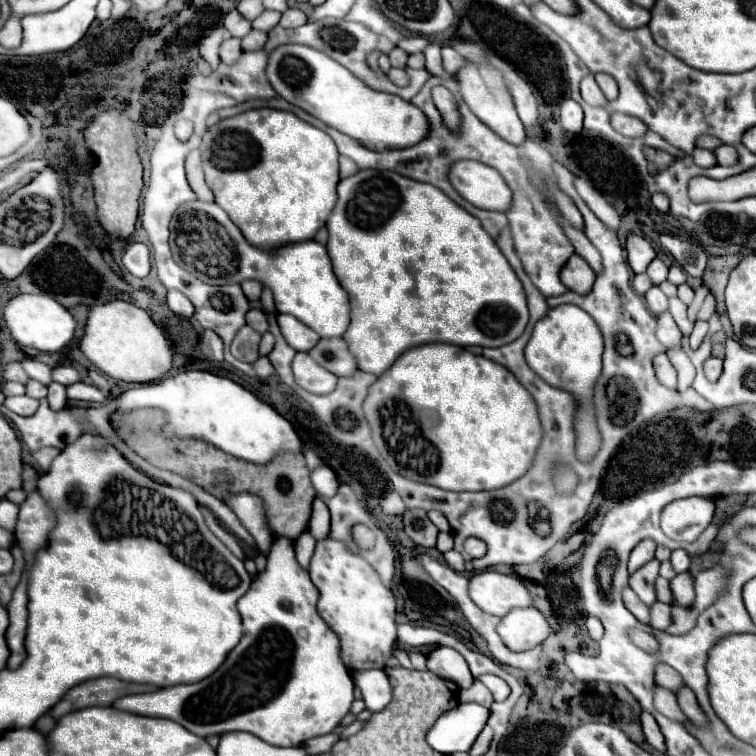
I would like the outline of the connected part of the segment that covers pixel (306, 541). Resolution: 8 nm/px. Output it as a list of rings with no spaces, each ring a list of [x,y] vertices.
[[[304,531],[296,540],[296,559],[301,563],[303,569],[309,567],[309,561],[313,555],[313,549],[315,549],[315,539],[313,535],[310,535],[308,531]]]

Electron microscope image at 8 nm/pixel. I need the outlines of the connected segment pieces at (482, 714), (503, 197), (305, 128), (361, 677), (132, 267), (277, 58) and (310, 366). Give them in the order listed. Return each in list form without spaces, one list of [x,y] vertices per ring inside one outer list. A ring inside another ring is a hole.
[[[459,703],[455,709],[443,713],[427,733],[427,743],[443,753],[451,755],[457,751],[469,751],[477,735],[483,731],[489,709],[477,703]]]
[[[457,161],[453,165],[449,179],[461,197],[485,211],[507,213],[511,209],[513,193],[499,171],[479,161]]]
[[[265,107],[265,109],[251,109],[251,111],[245,111],[245,113],[235,115],[235,117],[231,117],[231,119],[223,119],[221,123],[217,123],[217,125],[213,125],[213,127],[207,129],[207,133],[205,133],[205,137],[203,137],[203,145],[201,145],[201,155],[203,155],[205,179],[207,179],[207,185],[209,185],[209,187],[213,189],[213,193],[215,193],[215,203],[217,203],[219,207],[223,207],[223,209],[229,213],[231,221],[243,231],[243,237],[245,237],[251,245],[255,245],[255,247],[259,247],[259,249],[279,249],[279,247],[289,245],[289,243],[311,241],[311,239],[315,237],[315,233],[327,223],[327,219],[329,219],[329,215],[331,215],[331,211],[333,211],[333,207],[335,207],[337,183],[339,183],[339,151],[337,151],[333,139],[331,139],[325,131],[321,131],[321,129],[317,129],[317,127],[313,127],[313,125],[301,121],[301,119],[299,119],[297,115],[293,115],[293,113],[279,111],[279,109],[267,109],[267,107]]]
[[[371,669],[371,671],[363,671],[359,675],[355,673],[353,683],[361,689],[367,709],[371,709],[371,711],[383,709],[383,687],[391,687],[391,683],[383,671]]]
[[[131,243],[123,255],[123,265],[135,277],[147,277],[151,263],[149,263],[149,249],[145,243]]]
[[[281,45],[269,55],[267,77],[273,89],[291,105],[301,107],[325,125],[353,137],[367,149],[385,151],[395,147],[411,147],[423,141],[429,133],[429,121],[413,103],[391,93],[381,93],[367,87],[347,67],[335,63],[325,53],[305,45]]]
[[[297,353],[293,359],[293,373],[295,373],[295,381],[317,395],[325,395],[331,393],[337,387],[337,375],[333,375],[331,371],[327,371],[325,367],[321,367],[319,363],[315,363],[315,359],[311,359],[309,353]]]

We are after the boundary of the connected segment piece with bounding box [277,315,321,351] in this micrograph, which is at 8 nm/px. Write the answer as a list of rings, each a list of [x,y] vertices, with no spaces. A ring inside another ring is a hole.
[[[279,315],[277,321],[279,321],[283,337],[295,351],[309,351],[321,339],[319,335],[315,335],[315,331],[311,331],[307,325],[299,323],[299,319],[295,319],[293,315]]]

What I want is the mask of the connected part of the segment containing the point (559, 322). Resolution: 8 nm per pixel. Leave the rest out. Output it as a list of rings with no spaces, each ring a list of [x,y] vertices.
[[[559,305],[543,317],[525,347],[527,365],[541,375],[541,379],[549,385],[569,391],[577,397],[577,457],[587,459],[587,434],[595,434],[595,407],[593,407],[593,393],[595,383],[601,375],[601,361],[603,355],[603,335],[597,323],[577,305]]]

